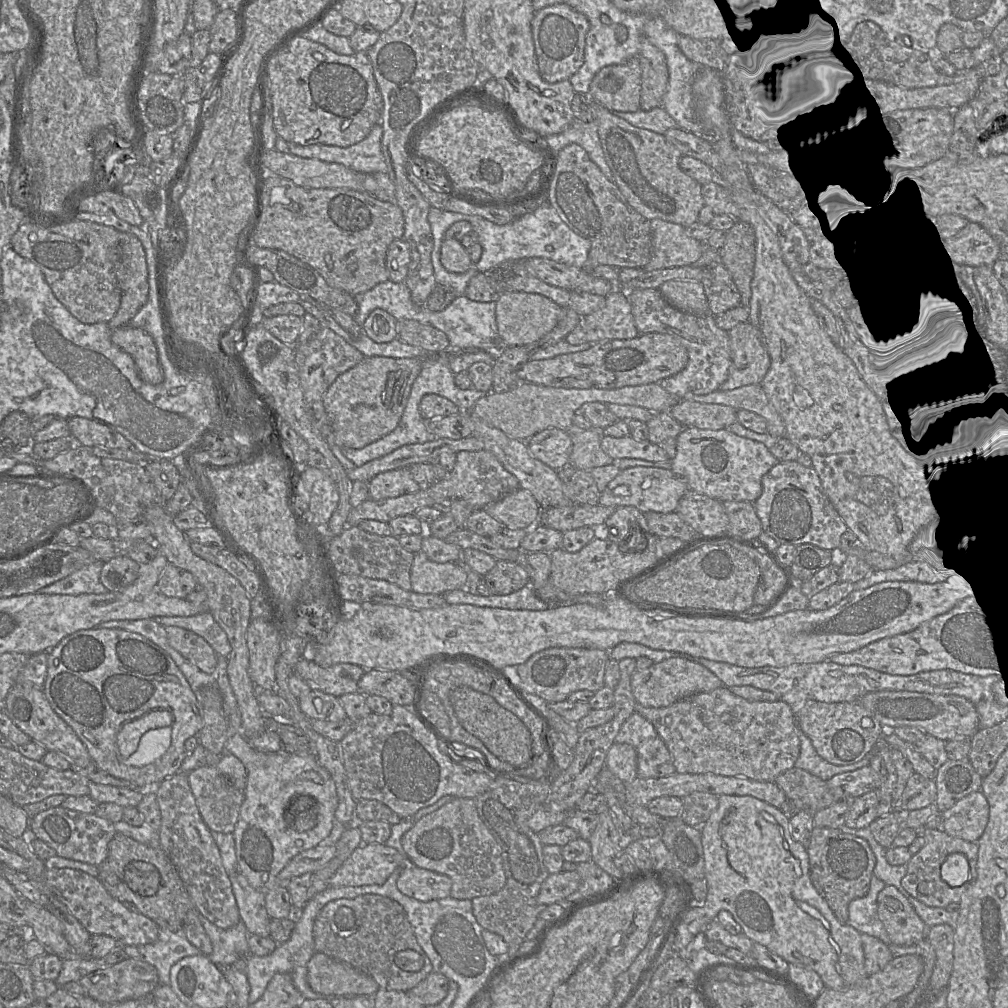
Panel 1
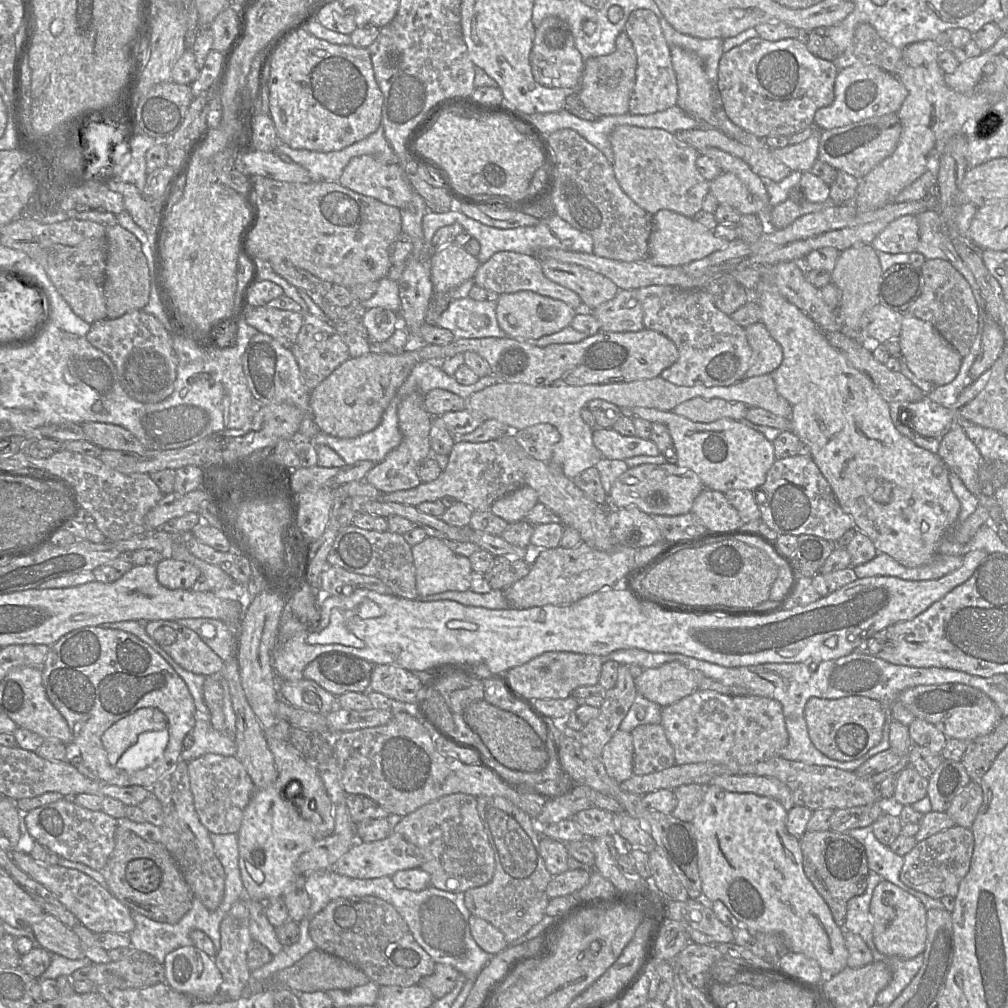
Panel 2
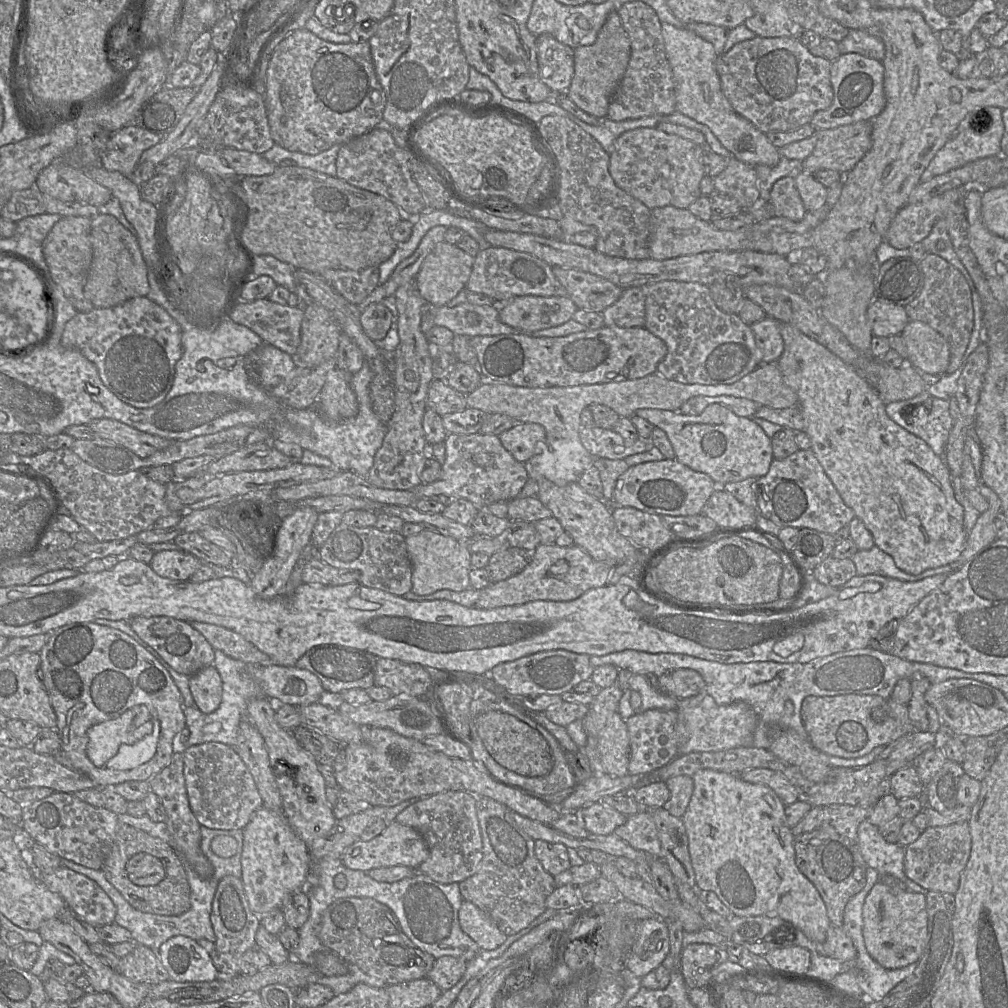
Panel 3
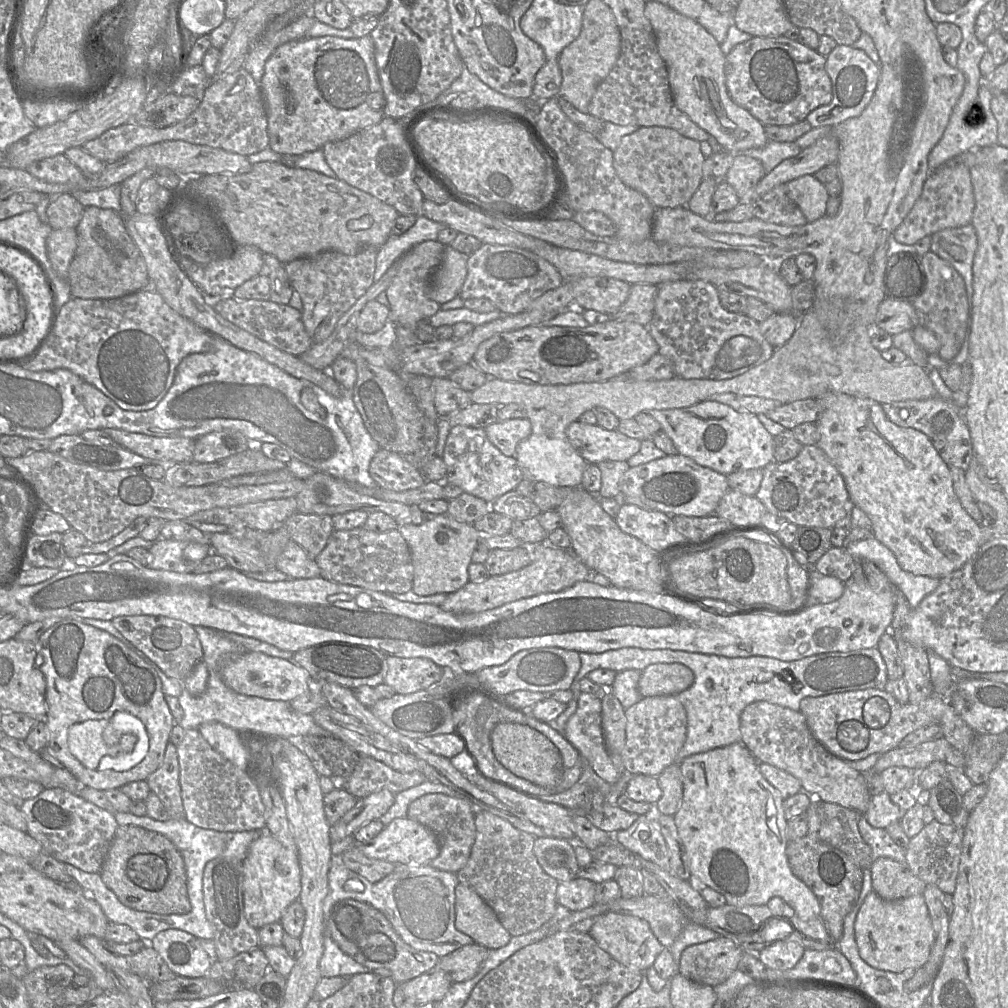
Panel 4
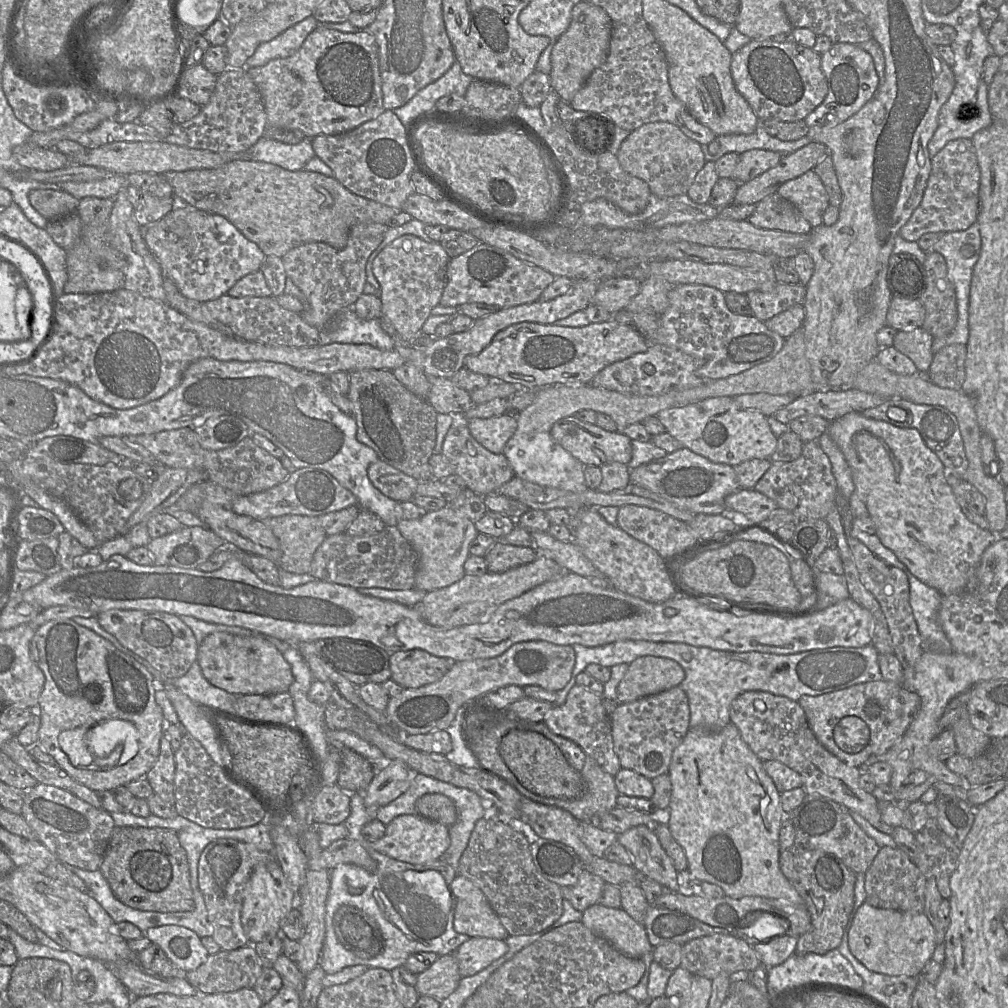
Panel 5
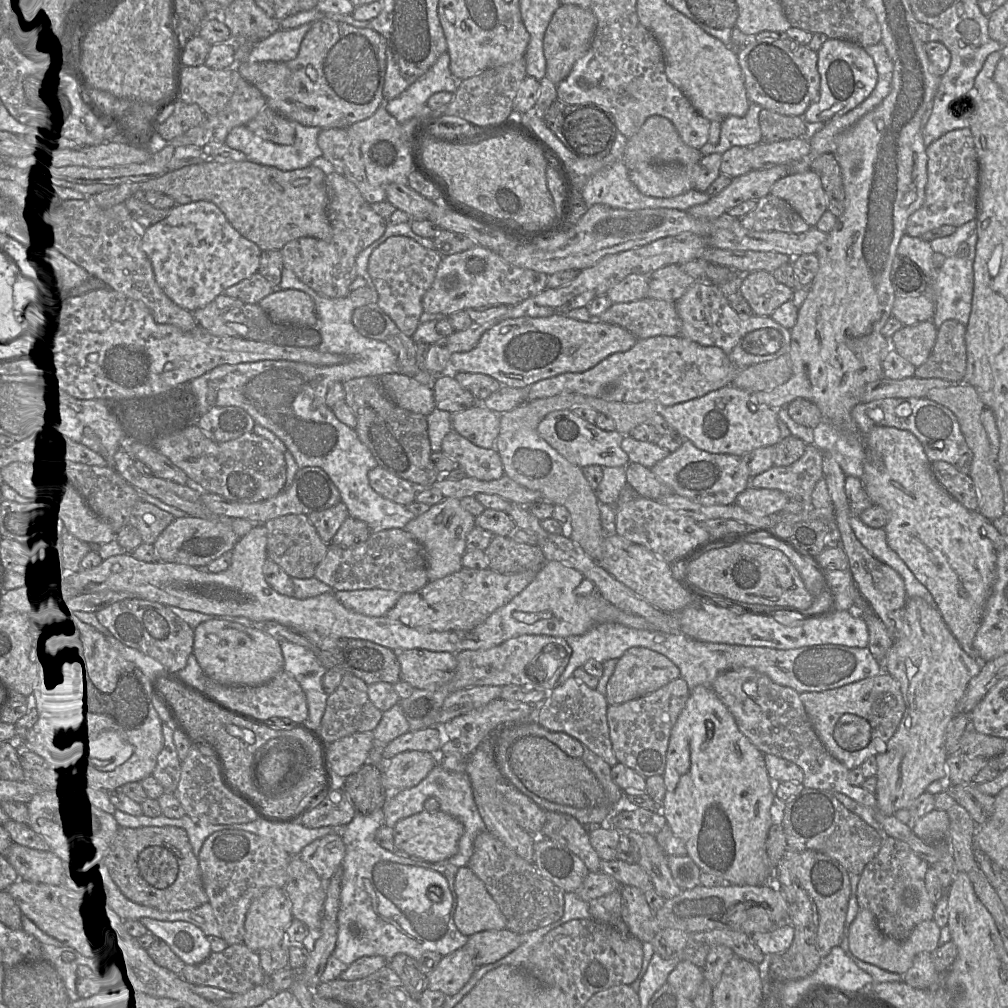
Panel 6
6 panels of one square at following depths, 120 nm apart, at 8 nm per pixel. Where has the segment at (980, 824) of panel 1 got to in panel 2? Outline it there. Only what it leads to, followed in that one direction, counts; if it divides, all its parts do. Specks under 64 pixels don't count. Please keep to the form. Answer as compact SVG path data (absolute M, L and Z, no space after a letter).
M971 781L954 797L946 813L957 826L971 829L982 804L981 784Z

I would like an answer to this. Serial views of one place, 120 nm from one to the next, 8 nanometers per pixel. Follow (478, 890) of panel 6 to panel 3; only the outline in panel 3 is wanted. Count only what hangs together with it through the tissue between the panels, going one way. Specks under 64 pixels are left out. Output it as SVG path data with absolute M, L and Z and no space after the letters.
M463 899L458 919L461 929L481 950L494 950L508 937L483 910L470 901Z

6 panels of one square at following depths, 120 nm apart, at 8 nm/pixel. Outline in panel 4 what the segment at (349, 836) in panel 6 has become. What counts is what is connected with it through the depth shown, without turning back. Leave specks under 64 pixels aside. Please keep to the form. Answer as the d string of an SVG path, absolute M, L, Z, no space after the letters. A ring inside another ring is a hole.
M332 855L328 872L329 891L323 900L323 936L324 951L319 962L321 977L353 976L361 973L374 973L384 977L392 977L386 968L370 969L356 962L345 954L331 938L328 920L333 906L342 900L353 899L372 905L381 911L392 924L394 930L404 942L416 950L435 953L439 958L454 950L475 943L474 940L455 927L455 888L459 883L454 872L436 869L431 865L395 864L394 870L385 878L371 883L362 875L348 869L341 855ZM349 879L360 880L365 888L362 892L349 891L345 882Z

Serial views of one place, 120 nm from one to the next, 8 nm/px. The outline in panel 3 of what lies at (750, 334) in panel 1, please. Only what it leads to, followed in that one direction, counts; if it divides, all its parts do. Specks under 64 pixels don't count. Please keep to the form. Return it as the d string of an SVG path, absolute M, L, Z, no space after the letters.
M767 316L750 325L760 353L761 363L777 361L784 351L780 324L778 320Z

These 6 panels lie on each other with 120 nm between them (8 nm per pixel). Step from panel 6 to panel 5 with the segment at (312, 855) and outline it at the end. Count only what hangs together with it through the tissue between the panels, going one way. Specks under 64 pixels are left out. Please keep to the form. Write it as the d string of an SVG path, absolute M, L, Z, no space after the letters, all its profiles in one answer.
M348 838L334 841L322 850L321 856L329 870L342 863L357 865L371 873L377 870L377 862L364 847L358 841Z

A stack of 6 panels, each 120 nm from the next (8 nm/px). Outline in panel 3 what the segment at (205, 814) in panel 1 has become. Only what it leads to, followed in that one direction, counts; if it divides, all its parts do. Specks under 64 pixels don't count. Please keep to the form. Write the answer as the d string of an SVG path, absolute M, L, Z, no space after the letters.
M219 742L193 745L184 751L184 777L191 811L201 826L218 830L243 829L255 811L263 806L254 779L234 748Z

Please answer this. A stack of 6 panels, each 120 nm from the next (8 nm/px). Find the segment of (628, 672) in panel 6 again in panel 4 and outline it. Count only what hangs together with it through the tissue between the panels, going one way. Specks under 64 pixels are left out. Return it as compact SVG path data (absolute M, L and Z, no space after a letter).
M655 663L641 671L638 691L643 697L678 695L693 682L692 670L681 663Z

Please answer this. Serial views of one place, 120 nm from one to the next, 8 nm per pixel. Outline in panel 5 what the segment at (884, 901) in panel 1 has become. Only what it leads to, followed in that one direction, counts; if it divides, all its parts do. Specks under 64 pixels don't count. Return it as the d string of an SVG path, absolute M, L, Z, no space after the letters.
M864 902L848 932L851 953L872 972L890 976L920 976L937 945L935 930L924 912L875 908Z

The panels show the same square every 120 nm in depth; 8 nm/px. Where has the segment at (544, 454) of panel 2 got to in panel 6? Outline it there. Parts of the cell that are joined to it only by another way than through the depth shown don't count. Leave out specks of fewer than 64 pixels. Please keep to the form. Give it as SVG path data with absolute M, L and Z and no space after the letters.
M481 403L451 417L452 431L457 432L476 446L494 448L499 434L500 415Z

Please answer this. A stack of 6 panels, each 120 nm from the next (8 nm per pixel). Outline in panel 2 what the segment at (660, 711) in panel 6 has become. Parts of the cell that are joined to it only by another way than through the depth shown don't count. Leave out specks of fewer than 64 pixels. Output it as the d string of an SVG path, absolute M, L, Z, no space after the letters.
M644 724L631 732L633 773L646 775L675 765L674 749L660 724Z

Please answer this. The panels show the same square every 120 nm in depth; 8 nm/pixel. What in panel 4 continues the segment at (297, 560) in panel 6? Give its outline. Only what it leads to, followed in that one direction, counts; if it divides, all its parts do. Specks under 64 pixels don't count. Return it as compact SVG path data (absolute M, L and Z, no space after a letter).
M295 513L284 521L283 526L291 540L300 545L312 559L321 553L334 531L329 515Z

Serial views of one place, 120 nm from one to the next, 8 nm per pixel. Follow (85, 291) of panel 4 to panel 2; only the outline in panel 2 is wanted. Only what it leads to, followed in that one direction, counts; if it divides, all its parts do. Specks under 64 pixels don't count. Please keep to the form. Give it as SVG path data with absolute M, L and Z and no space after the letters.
M119 224L106 227L108 250L103 290L107 318L116 319L127 312L142 310L146 306L150 296L150 275L139 239Z

